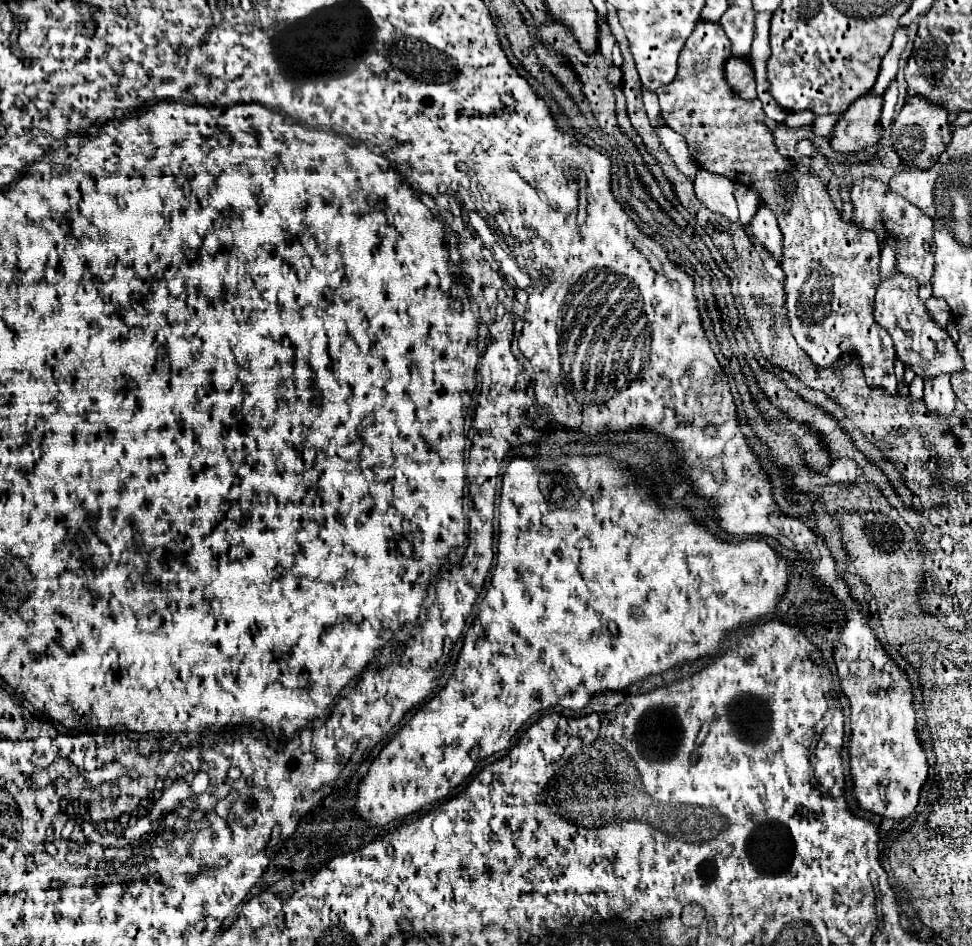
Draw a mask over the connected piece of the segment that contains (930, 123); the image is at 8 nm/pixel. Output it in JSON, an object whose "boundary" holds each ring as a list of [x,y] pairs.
{"boundary":[[[921,94],[915,96],[907,96],[903,108],[899,110],[895,122],[893,122],[893,130],[891,130],[891,138],[893,138],[893,148],[897,150],[899,158],[907,164],[907,166],[919,166],[919,168],[929,168],[937,162],[937,156],[949,146],[951,142],[951,124],[947,120],[949,112],[943,110],[943,106],[933,104],[931,100],[923,98]]]}

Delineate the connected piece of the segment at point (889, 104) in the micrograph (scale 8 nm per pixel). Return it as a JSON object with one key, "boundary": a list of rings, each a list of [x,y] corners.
{"boundary":[[[893,82],[887,92],[883,94],[883,114],[881,114],[881,124],[887,126],[893,120],[893,110],[897,104],[897,82]]]}

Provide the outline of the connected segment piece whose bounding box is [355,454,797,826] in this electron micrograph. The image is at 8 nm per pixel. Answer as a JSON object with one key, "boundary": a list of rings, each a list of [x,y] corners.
{"boundary":[[[607,454],[569,458],[555,486],[561,486],[563,492],[567,492],[565,498],[569,502],[563,502],[563,506],[549,510],[549,500],[543,496],[539,488],[539,456],[535,458],[515,456],[509,460],[505,476],[503,476],[503,484],[501,484],[501,498],[499,498],[497,564],[493,570],[491,586],[487,588],[487,594],[483,602],[479,604],[479,620],[485,632],[479,638],[475,638],[475,634],[465,634],[463,650],[457,658],[453,678],[449,678],[447,686],[433,700],[421,706],[419,712],[391,738],[391,742],[381,750],[381,754],[373,758],[365,778],[357,786],[357,804],[355,804],[355,816],[365,820],[369,826],[387,826],[393,820],[404,820],[419,810],[428,809],[441,802],[447,797],[449,790],[453,790],[457,784],[463,782],[465,776],[473,772],[479,760],[509,748],[517,730],[533,714],[541,710],[547,710],[551,706],[583,710],[587,702],[591,700],[591,696],[597,692],[627,690],[631,684],[641,682],[647,676],[661,674],[679,664],[693,664],[703,656],[713,656],[725,650],[727,648],[725,642],[735,632],[745,628],[745,624],[751,624],[767,616],[769,612],[773,612],[779,600],[789,590],[789,578],[795,574],[797,562],[779,556],[765,540],[743,540],[739,544],[731,544],[727,540],[717,538],[703,522],[695,520],[695,516],[677,516],[675,510],[663,508],[647,490],[633,490],[629,470],[617,464]]]}

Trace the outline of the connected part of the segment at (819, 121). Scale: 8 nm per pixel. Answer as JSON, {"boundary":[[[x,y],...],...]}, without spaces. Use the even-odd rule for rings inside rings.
{"boundary":[[[825,114],[825,116],[817,116],[813,122],[813,132],[817,136],[829,136],[837,118],[841,118],[841,114]]]}

